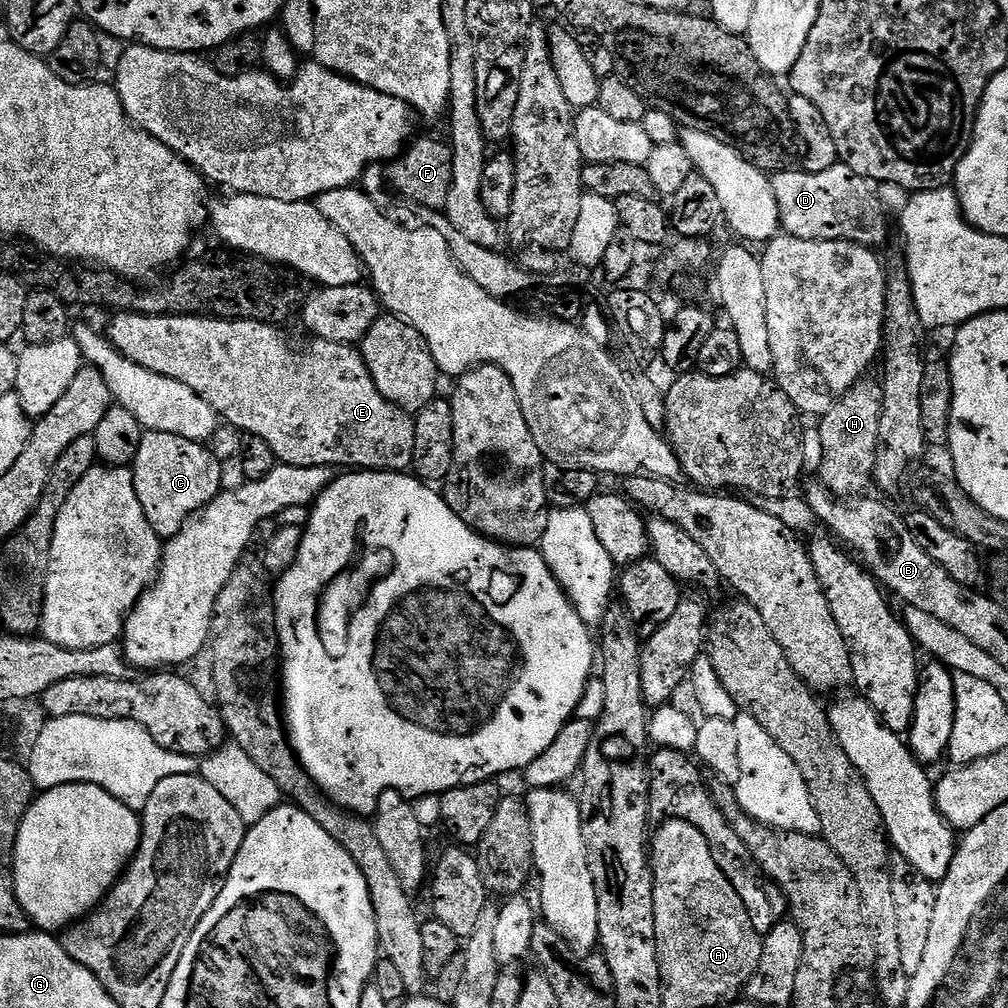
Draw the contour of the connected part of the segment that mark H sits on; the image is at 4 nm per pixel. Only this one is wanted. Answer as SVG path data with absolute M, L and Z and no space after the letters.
M865 378L859 380L844 396L838 397L819 417L820 424L820 477L819 483L827 491L841 498L860 498L869 487L873 487L874 462L876 461L876 447L878 446L878 422L882 418L882 386L880 380Z

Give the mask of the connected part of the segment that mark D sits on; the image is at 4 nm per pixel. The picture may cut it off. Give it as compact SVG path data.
M839 162L821 172L792 171L785 170L771 177L780 227L787 235L807 240L845 240L865 246L883 242L888 234L887 217L873 181L862 174L854 174L854 170Z

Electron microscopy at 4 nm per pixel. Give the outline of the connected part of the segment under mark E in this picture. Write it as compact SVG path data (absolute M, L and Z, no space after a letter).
M116 312L113 315L113 320L108 324L108 330L106 330L106 337L112 345L124 355L127 360L134 362L138 366L142 366L146 370L150 370L154 374L162 374L166 378L174 378L174 382L185 383L186 386L194 390L194 394L204 399L206 403L212 407L219 419L226 425L233 424L240 432L246 433L249 437L256 437L261 439L262 442L266 442L266 445L270 446L270 450L273 451L275 459L282 464L289 464L290 466L302 466L303 468L309 468L310 466L318 466L319 468L331 468L333 470L367 470L369 472L403 472L411 469L412 459L414 458L414 426L416 425L415 419L409 413L403 412L398 406L394 406L388 401L385 396L380 393L378 386L374 386L374 378L370 374L370 370L366 366L363 356L360 354L359 347L350 344L339 344L338 342L326 342L325 340L313 339L312 344L299 344L296 340L291 340L290 337L284 333L277 325L263 324L261 320L221 320L211 314L205 314L203 316L141 316L135 312Z

